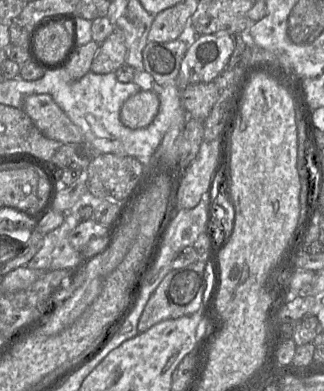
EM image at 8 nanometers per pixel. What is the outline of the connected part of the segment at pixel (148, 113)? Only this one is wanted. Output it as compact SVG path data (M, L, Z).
M140 91L132 95L122 106L120 119L130 129L145 128L158 114L160 100L154 91Z

